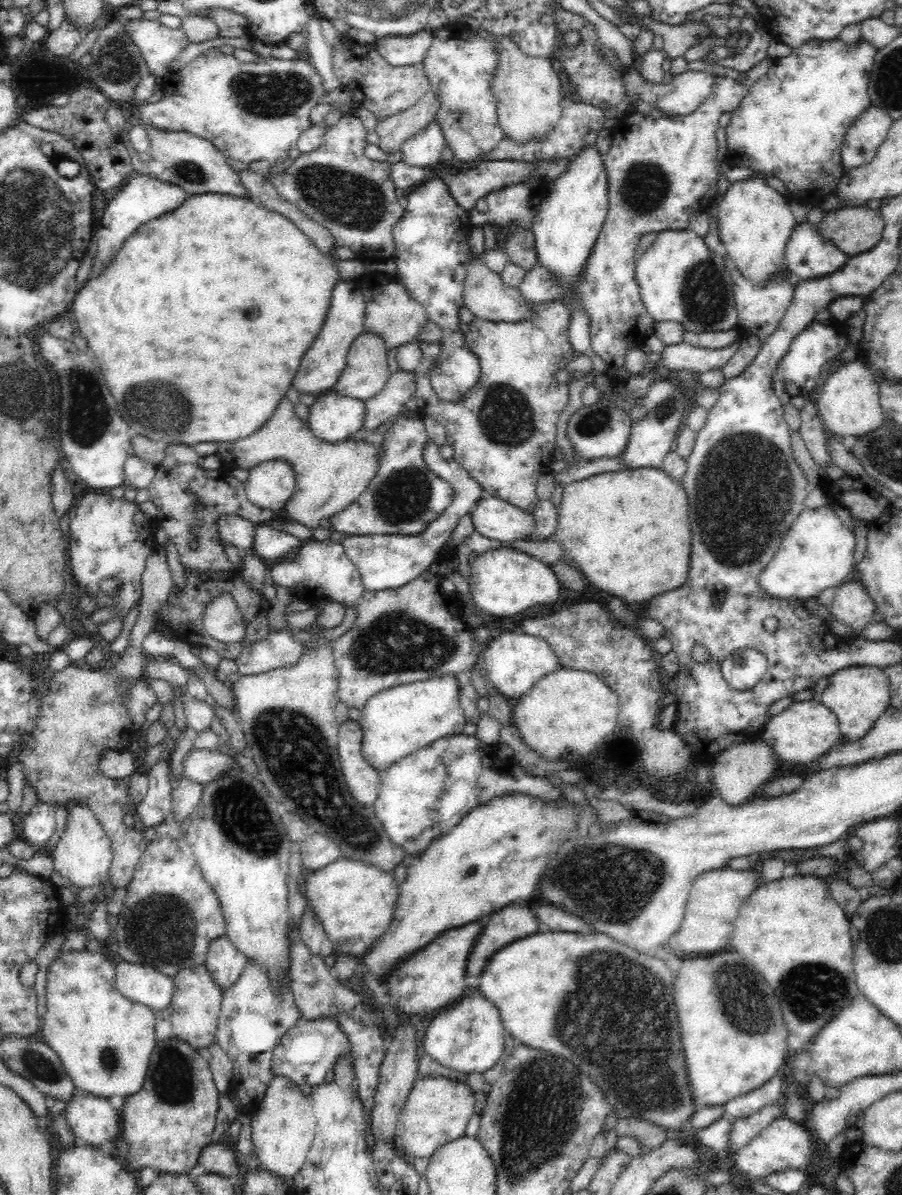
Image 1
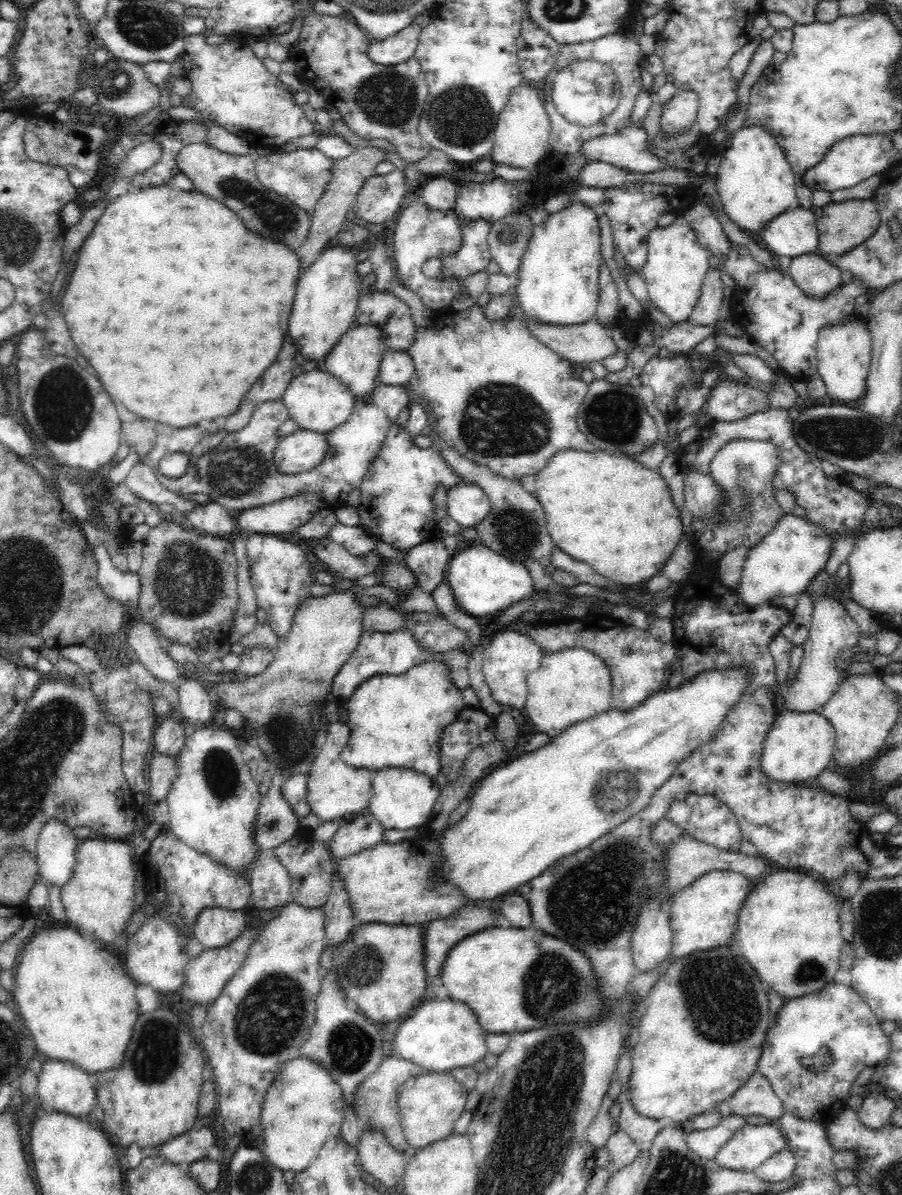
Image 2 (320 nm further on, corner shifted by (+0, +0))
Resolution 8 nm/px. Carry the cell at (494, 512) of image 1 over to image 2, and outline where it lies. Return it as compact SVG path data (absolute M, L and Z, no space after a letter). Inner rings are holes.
M460 482L446 490L446 511L460 528L476 527L490 511L484 489L474 483Z

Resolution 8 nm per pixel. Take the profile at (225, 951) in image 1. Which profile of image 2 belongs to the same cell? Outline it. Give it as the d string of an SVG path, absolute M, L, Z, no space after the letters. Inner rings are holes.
M219 906L198 911L193 924L195 936L205 949L218 948L236 938L246 924L246 914Z

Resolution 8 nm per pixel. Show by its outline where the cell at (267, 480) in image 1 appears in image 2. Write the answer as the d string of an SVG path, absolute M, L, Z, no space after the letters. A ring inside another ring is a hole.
M299 427L279 439L274 451L274 462L282 472L298 474L318 466L327 452L327 433Z

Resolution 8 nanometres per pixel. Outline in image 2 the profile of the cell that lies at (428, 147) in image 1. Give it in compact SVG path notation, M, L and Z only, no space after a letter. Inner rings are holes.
M395 169L386 175L374 174L360 186L350 209L376 229L394 217L398 208L407 202L404 194L409 195L409 191L413 189L402 170Z

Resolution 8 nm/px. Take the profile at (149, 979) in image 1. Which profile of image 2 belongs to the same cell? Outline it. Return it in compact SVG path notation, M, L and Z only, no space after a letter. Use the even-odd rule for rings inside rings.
M152 912L146 916L142 926L131 935L127 944L123 964L128 976L131 976L136 983L152 986L158 993L180 990L185 982L186 959L183 955L179 932L177 926L161 913Z

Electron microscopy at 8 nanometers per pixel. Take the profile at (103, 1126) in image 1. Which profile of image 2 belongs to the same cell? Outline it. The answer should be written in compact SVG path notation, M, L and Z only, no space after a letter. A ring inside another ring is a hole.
M46 1058L42 1063L42 1068L36 1074L36 1093L43 1102L47 1102L51 1109L58 1112L65 1112L75 1117L92 1115L96 1105L96 1089L90 1082L90 1073L72 1063L72 1061L62 1061Z

